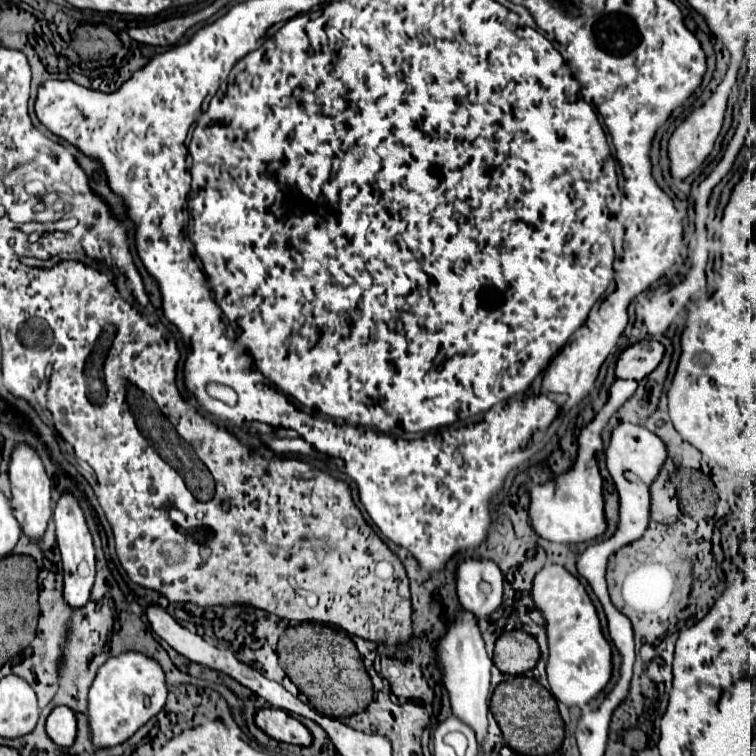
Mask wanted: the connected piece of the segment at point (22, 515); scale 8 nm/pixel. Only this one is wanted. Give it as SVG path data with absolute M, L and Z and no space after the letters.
M26 441L18 443L12 451L12 457L10 457L10 483L12 483L12 501L10 503L12 503L14 515L16 515L22 531L28 537L34 537L34 539L42 537L42 533L46 531L48 519L52 517L52 499L50 499L52 481L46 475L44 463L38 457L36 449Z

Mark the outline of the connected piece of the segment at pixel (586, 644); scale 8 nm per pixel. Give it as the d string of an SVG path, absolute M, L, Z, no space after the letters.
M546 563L532 587L532 599L544 613L548 633L548 683L552 695L566 707L582 707L598 697L612 677L612 647L602 635L596 609L584 585L562 565Z

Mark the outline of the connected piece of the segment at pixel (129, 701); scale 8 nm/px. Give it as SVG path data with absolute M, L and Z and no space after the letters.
M126 651L116 657L110 657L98 669L88 697L94 745L112 747L132 737L150 717L154 717L164 707L166 693L166 675L156 659L140 651Z

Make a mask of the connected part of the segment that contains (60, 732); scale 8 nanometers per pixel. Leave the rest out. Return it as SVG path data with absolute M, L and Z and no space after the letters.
M54 707L46 721L46 731L52 741L62 747L70 747L76 737L76 715L70 707Z

